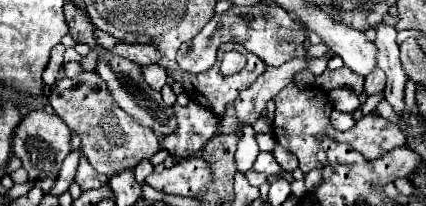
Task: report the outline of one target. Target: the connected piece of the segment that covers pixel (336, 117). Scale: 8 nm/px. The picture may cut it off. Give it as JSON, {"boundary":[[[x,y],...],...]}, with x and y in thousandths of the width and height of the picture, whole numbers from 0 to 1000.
{"boundary":[[[779,534],[779,553],[775,553],[775,592],[779,592],[779,612],[784,612],[789,631],[798,631],[798,641],[812,641],[812,631],[822,631],[822,621],[831,612],[831,573],[826,573],[826,553],[793,544],[793,534]]]}

